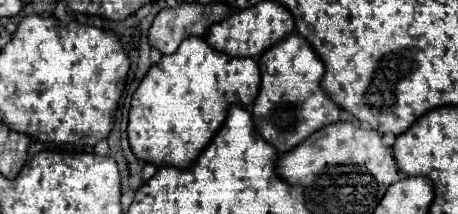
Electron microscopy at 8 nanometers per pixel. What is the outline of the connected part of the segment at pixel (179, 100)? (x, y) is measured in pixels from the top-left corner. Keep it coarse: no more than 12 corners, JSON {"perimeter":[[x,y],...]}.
{"perimeter":[[205,37],[163,55],[137,87],[129,143],[189,167],[231,105],[251,107],[253,57]]}

